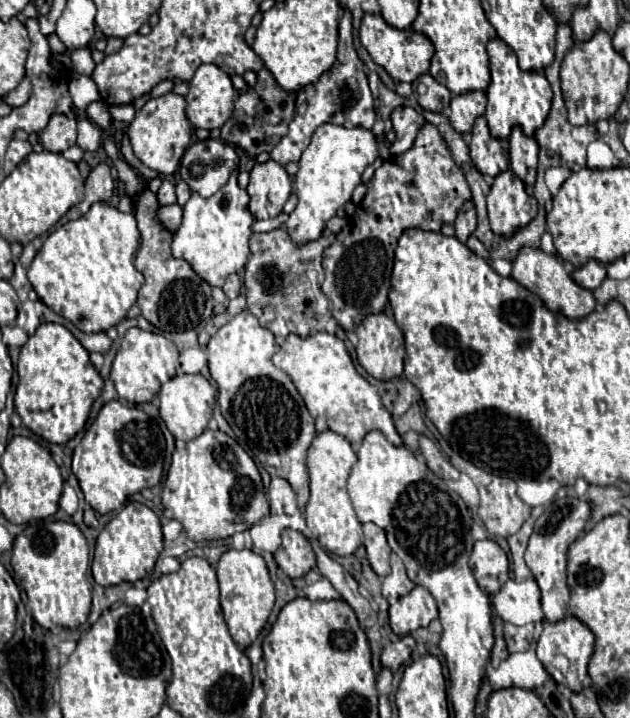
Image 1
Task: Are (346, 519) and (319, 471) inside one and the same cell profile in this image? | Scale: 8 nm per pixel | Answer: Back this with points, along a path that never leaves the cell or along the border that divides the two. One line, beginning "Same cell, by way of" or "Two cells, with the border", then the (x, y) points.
Same cell, by way of (323, 496)

